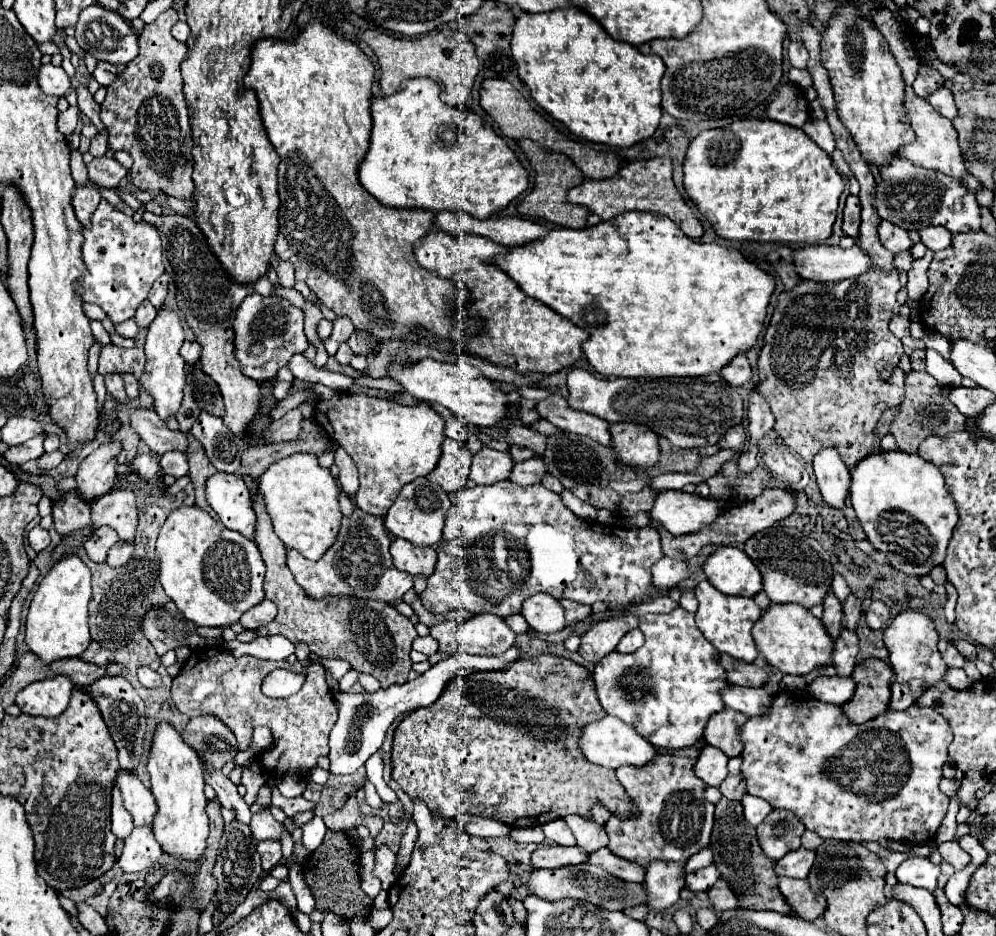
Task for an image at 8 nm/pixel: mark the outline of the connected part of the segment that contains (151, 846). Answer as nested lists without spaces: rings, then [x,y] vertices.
[[[133,828],[129,838],[125,840],[123,852],[117,860],[123,872],[141,872],[151,868],[157,858],[163,854],[161,846],[157,844],[153,832],[149,828]]]

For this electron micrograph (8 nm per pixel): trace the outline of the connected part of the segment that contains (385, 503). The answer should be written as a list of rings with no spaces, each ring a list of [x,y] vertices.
[[[337,392],[331,400],[321,400],[317,404],[315,420],[357,464],[361,488],[357,490],[355,504],[373,516],[385,516],[399,490],[407,482],[427,476],[441,458],[445,422],[427,404],[409,408],[391,400]]]

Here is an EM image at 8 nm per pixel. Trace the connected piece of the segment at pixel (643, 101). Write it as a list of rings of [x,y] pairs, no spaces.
[[[557,8],[543,14],[521,12],[515,22],[511,52],[517,62],[519,78],[527,84],[533,100],[557,122],[563,122],[575,136],[617,148],[629,148],[653,136],[661,120],[659,82],[665,64],[655,54],[643,56],[635,46],[605,36],[603,28],[577,8]]]

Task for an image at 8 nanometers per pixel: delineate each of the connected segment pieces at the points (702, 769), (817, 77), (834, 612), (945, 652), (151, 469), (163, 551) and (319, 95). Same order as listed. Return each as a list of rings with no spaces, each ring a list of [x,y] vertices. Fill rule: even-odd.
[[[705,746],[701,750],[701,756],[697,760],[697,768],[695,774],[709,786],[721,786],[721,782],[727,778],[729,770],[727,770],[727,756],[723,752],[719,752],[713,746]]]
[[[801,24],[799,30],[809,50],[807,70],[813,78],[817,100],[825,110],[837,148],[843,152],[845,162],[861,184],[861,228],[857,244],[869,248],[873,268],[865,272],[865,276],[857,276],[857,280],[841,280],[837,284],[801,280],[793,290],[779,294],[757,360],[757,388],[767,398],[775,416],[773,430],[785,446],[795,450],[807,464],[811,464],[819,450],[835,448],[845,464],[853,466],[869,454],[875,440],[873,428],[881,414],[887,408],[895,408],[905,394],[905,372],[897,366],[903,356],[903,346],[901,340],[889,332],[889,320],[899,314],[901,308],[897,302],[901,284],[899,272],[893,268],[893,254],[881,246],[877,234],[877,224],[881,220],[873,206],[875,178],[861,152],[857,152],[849,130],[837,116],[829,76],[819,62],[821,32],[811,24]],[[887,366],[895,368],[895,372],[883,382],[879,372]]]
[[[831,590],[831,592],[827,592],[827,596],[823,600],[823,618],[821,618],[821,622],[825,624],[825,628],[827,628],[827,632],[831,634],[833,640],[837,640],[837,636],[843,628],[841,620],[843,620],[843,606]]]
[[[939,640],[939,652],[941,652],[941,658],[945,660],[947,666],[961,668],[963,662],[965,662],[963,654],[961,654],[961,652],[951,644],[951,642],[947,642],[947,640]]]
[[[139,454],[139,456],[135,456],[135,460],[133,460],[131,464],[135,466],[137,474],[139,474],[141,478],[147,478],[147,480],[153,478],[153,476],[157,476],[157,474],[161,472],[157,458],[151,456],[151,454]]]
[[[181,506],[171,512],[157,540],[161,558],[161,586],[179,612],[195,626],[227,628],[265,598],[265,564],[255,542],[227,530],[197,506]]]
[[[311,20],[305,30],[293,38],[293,40],[279,40],[279,38],[263,38],[257,40],[251,48],[251,68],[243,80],[245,88],[251,88],[257,94],[259,100],[259,112],[263,118],[263,124],[267,128],[267,136],[271,140],[271,144],[275,146],[277,154],[281,156],[279,162],[279,198],[281,198],[281,206],[279,206],[279,238],[275,244],[275,252],[281,260],[289,260],[295,266],[295,276],[297,280],[303,280],[311,292],[327,306],[331,308],[337,316],[347,316],[351,318],[351,322],[355,324],[357,330],[365,330],[371,336],[375,336],[377,340],[389,340],[389,338],[403,338],[409,336],[409,330],[415,326],[421,326],[425,330],[429,330],[431,334],[449,338],[449,340],[457,340],[461,342],[463,332],[459,332],[453,326],[453,318],[451,318],[451,308],[449,308],[449,300],[453,302],[463,302],[465,300],[465,292],[461,292],[459,286],[453,286],[453,282],[431,274],[429,270],[421,268],[415,260],[413,254],[413,244],[423,238],[431,226],[433,226],[433,212],[429,210],[421,210],[421,208],[389,208],[383,206],[379,200],[375,200],[369,192],[365,192],[365,188],[359,184],[357,180],[357,164],[363,160],[367,146],[369,146],[369,132],[371,132],[371,114],[369,114],[369,100],[371,100],[371,86],[373,86],[373,64],[369,62],[369,58],[349,40],[339,38],[333,30],[325,28],[323,24],[317,24],[317,20]]]

